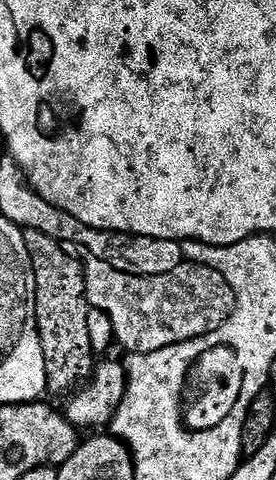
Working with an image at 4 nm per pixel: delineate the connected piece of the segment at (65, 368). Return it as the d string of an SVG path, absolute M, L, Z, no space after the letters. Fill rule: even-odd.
M25 229L23 238L35 272L35 318L45 355L47 388L52 394L67 395L80 384L79 377L90 378L97 364L86 322L89 306L83 282L83 263L78 256L70 257L67 254L70 252L60 242L41 231Z

